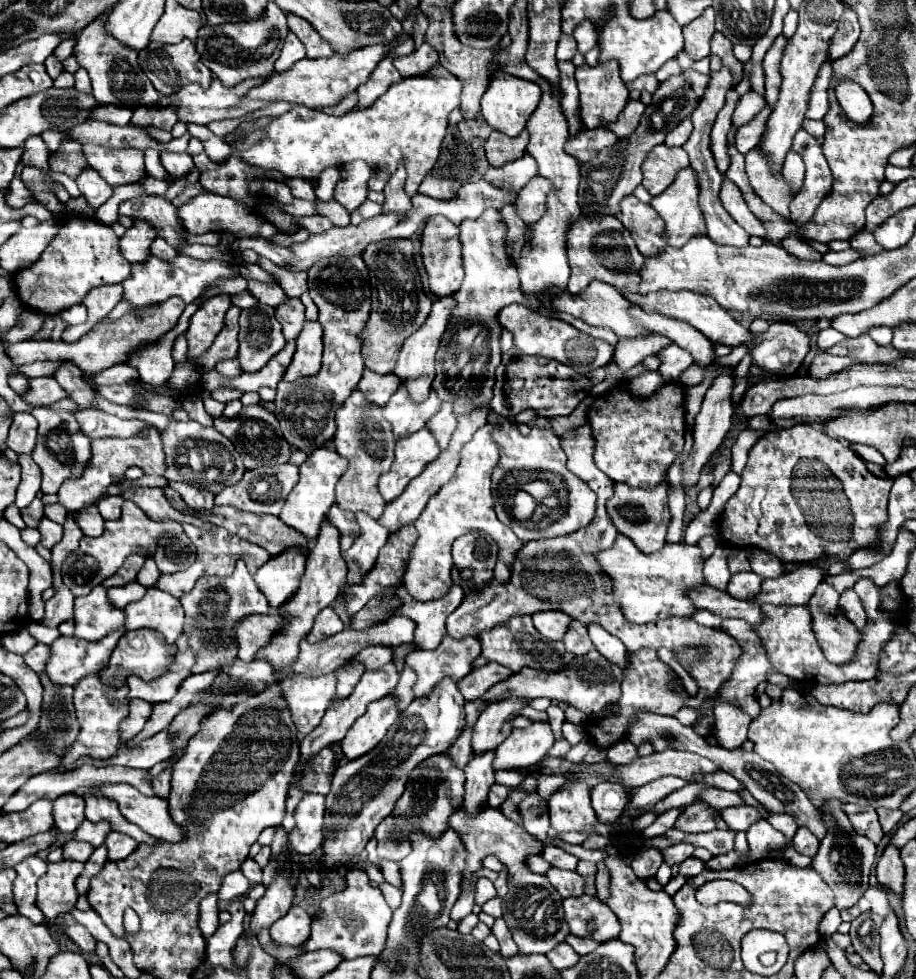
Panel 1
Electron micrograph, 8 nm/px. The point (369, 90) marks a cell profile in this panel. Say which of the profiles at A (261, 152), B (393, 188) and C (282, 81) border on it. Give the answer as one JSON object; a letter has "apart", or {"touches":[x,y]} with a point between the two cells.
{"A":{"touches":[381,95]},"B":"apart","C":{"touches":[372,72]}}

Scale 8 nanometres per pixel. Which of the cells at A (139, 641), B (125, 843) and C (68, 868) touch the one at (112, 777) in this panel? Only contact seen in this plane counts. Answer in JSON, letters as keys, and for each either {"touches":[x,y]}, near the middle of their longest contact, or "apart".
{"A":"apart","B":"apart","C":"apart"}

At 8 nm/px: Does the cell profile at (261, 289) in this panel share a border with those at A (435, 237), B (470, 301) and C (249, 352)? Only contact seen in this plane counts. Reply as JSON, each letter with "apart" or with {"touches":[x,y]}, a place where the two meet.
{"A":"apart","B":"apart","C":{"touches":[266,304]}}

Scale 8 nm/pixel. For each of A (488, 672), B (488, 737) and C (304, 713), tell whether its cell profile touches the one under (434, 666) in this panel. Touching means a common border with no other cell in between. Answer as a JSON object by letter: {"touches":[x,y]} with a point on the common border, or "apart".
{"A":{"touches":[465,675]},"B":"apart","C":"apart"}

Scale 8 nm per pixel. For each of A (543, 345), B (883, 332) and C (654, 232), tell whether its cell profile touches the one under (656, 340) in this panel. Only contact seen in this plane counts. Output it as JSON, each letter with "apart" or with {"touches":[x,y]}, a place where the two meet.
{"A":{"touches":[613,352]},"B":"apart","C":"apart"}

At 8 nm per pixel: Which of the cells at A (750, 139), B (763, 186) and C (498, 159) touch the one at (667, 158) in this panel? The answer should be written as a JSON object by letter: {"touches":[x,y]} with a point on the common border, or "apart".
{"A":"apart","B":"apart","C":"apart"}

